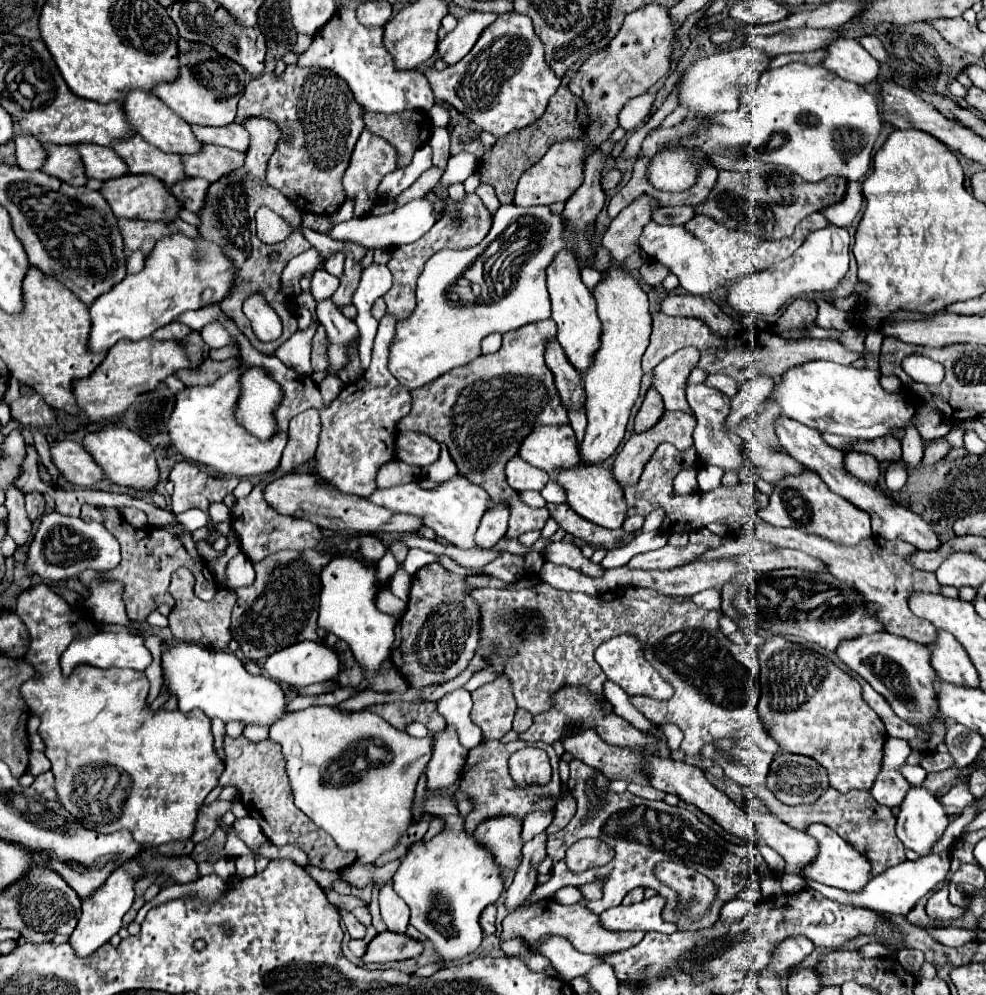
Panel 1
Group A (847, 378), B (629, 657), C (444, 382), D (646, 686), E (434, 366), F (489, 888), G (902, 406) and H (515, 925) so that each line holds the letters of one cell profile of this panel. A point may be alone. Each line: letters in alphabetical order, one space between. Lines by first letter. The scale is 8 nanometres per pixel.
A G
B D
C
E
F
H

